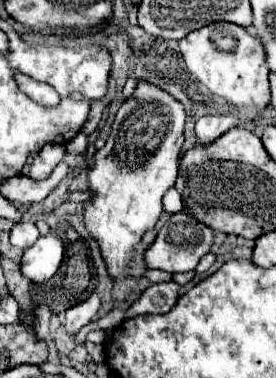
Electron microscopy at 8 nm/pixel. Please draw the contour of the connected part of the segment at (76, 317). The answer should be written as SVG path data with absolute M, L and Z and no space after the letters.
M92 294L88 300L72 306L70 310L66 310L66 322L64 322L64 330L68 334L76 334L82 326L86 326L94 314L100 308L100 298L96 294Z

